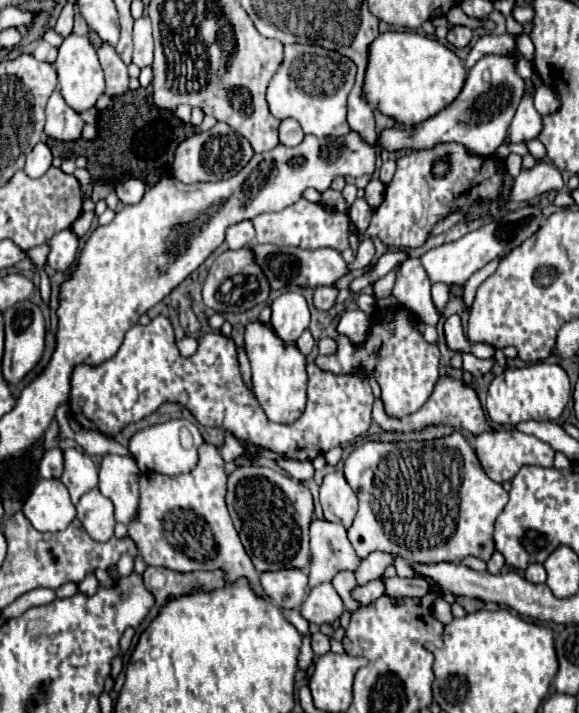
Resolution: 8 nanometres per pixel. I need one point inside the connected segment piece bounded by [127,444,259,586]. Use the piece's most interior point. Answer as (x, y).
(182, 523)

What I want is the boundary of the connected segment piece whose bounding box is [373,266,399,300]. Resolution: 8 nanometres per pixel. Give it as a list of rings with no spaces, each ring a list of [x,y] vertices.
[[[397,266],[395,270],[391,270],[389,274],[383,276],[383,278],[377,280],[373,284],[374,298],[376,300],[379,300],[391,295],[391,292],[393,290],[394,283],[395,283],[395,274],[397,274],[397,270],[399,270],[399,266]]]

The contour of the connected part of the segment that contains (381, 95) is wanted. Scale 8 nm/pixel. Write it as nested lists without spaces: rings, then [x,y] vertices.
[[[383,32],[369,44],[363,98],[403,126],[423,122],[449,106],[461,92],[467,70],[447,46],[417,32]]]

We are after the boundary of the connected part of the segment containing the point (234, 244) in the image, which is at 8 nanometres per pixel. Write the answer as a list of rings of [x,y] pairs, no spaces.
[[[243,220],[243,222],[239,222],[239,224],[233,224],[233,226],[227,230],[227,238],[225,238],[225,242],[229,244],[231,250],[245,248],[245,246],[249,246],[253,240],[255,240],[255,228],[253,228],[253,222],[251,222],[251,220]]]

